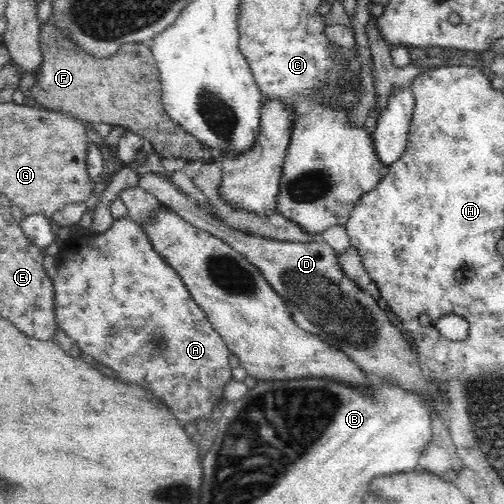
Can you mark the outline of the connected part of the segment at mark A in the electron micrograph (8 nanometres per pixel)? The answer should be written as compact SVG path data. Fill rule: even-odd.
M130 216L114 220L111 227L104 233L82 233L72 235L61 244L60 254L56 257L58 272L56 277L51 278L54 287L53 294L55 306L55 318L59 324L59 329L64 330L66 335L70 336L81 349L82 352L89 354L93 359L98 361L100 365L108 367L116 373L118 381L128 382L128 384L136 384L144 390L150 392L155 398L162 400L166 406L170 406L170 410L174 412L174 416L178 418L178 422L182 422L182 426L188 426L192 422L198 422L200 418L211 420L214 410L223 402L224 388L226 384L233 380L233 369L230 368L228 357L229 349L225 341L221 338L212 323L208 320L206 313L197 305L193 299L191 292L183 283L180 275L174 270L153 248L147 234L142 226L132 220Z

